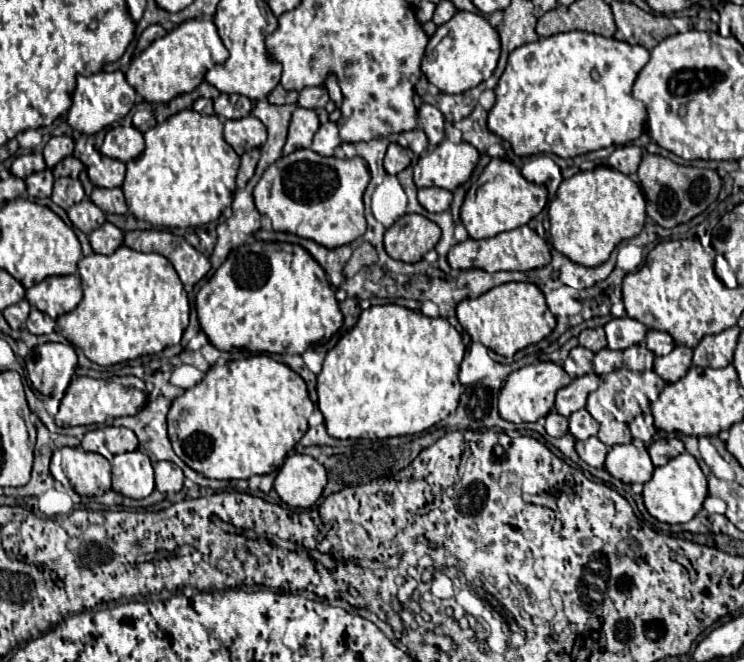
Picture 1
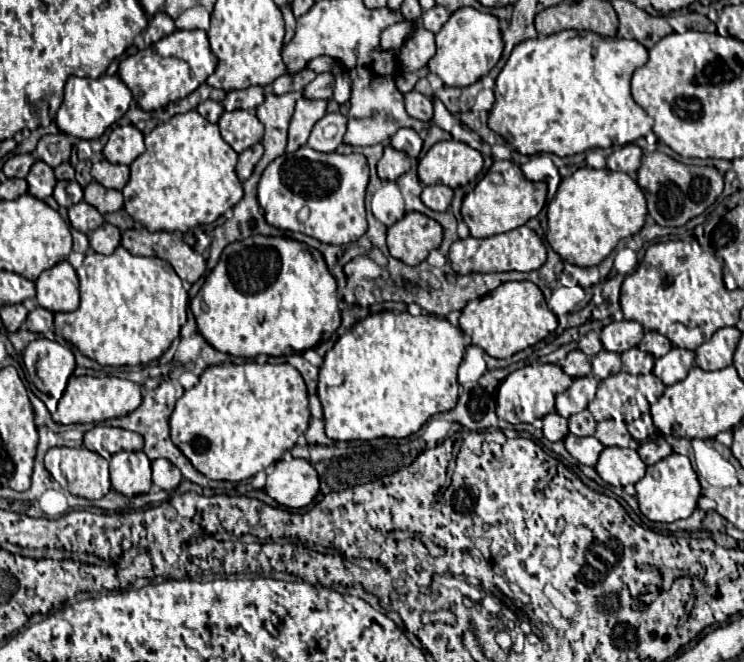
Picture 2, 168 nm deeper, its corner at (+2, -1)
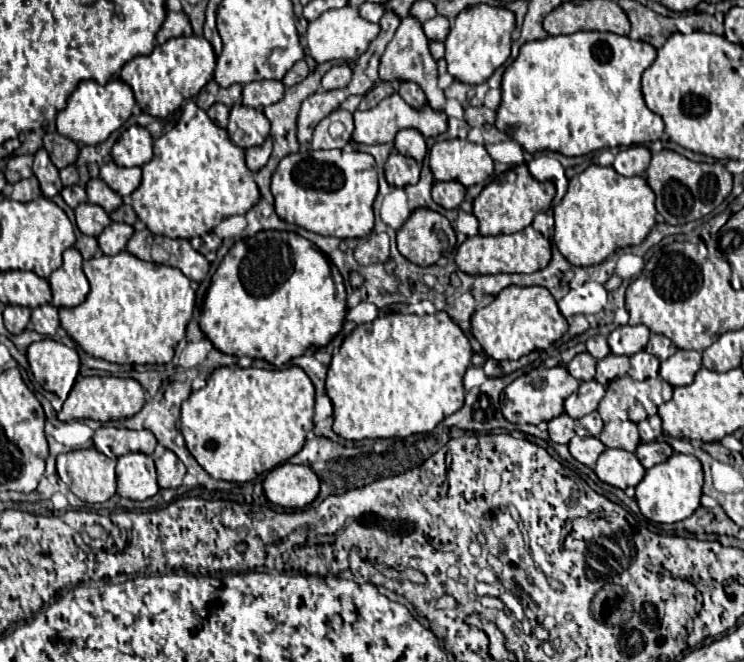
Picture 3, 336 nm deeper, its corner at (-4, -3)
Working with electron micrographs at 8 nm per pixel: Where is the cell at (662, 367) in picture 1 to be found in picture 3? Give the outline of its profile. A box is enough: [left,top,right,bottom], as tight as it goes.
[659,350,701,386]

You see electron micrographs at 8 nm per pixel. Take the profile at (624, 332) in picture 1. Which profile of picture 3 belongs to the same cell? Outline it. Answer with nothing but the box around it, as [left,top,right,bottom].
[609,326,649,356]

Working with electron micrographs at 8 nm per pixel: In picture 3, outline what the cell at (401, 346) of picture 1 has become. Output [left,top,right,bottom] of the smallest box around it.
[327,312,471,440]

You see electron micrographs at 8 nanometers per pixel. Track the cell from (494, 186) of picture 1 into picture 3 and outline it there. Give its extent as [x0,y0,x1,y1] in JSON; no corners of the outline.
[473,166,555,236]

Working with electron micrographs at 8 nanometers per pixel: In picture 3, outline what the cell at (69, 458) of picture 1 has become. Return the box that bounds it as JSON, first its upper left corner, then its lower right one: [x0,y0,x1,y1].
[56,448,115,502]

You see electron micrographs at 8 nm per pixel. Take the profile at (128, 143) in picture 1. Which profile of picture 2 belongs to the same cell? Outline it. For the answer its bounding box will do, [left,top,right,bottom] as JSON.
[103,124,145,164]

